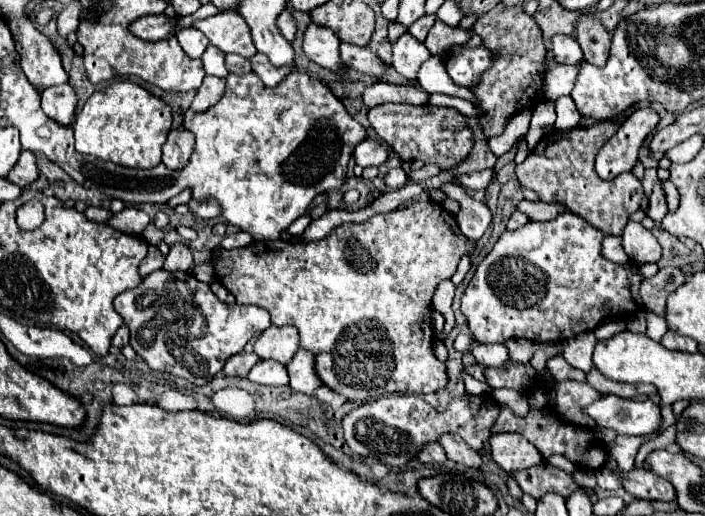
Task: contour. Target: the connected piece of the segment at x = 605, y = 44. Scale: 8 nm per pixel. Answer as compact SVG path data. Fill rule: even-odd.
M582 17L578 21L576 39L584 51L584 59L590 65L604 67L610 51L610 33L598 21L590 17Z

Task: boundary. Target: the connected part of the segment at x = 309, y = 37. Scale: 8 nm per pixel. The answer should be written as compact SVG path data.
M314 23L306 27L304 37L302 37L302 51L306 53L306 57L322 67L332 69L334 73L340 73L344 69L340 61L338 45L340 41L330 29L314 25Z

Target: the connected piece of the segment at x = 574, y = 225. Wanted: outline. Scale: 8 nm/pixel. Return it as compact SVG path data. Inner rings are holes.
M566 211L558 219L548 223L526 223L516 231L504 231L492 251L478 263L474 277L470 279L460 311L466 317L468 329L478 343L504 343L508 339L530 339L536 343L544 341L564 341L568 337L556 335L578 335L584 331L594 331L602 321L616 317L620 313L632 313L642 309L642 299L638 287L642 275L636 263L626 267L614 265L602 255L604 233L590 227L582 217Z

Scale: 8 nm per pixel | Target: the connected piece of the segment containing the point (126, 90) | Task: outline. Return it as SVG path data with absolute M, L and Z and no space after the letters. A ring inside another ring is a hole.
M120 81L96 91L86 101L74 123L74 137L78 153L82 155L94 155L120 167L150 169L162 161L162 145L170 127L172 111L162 99L150 95L136 83Z

